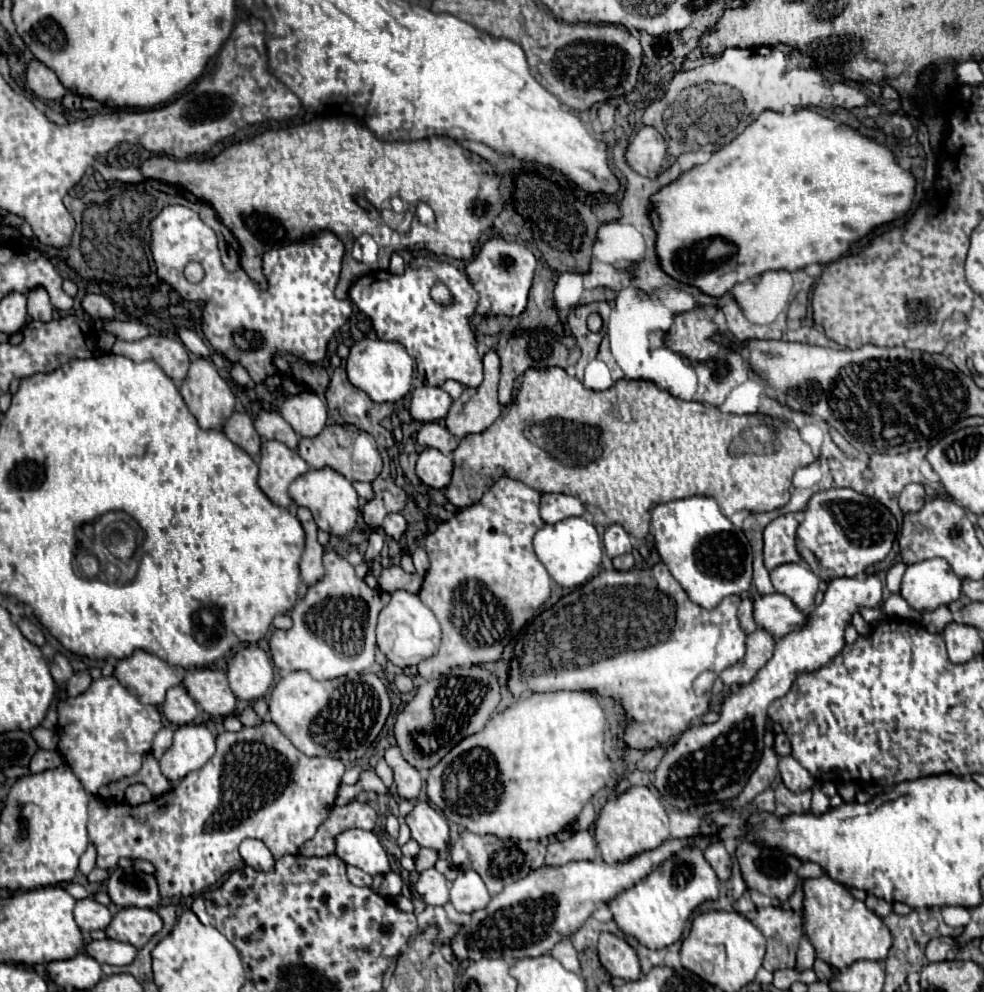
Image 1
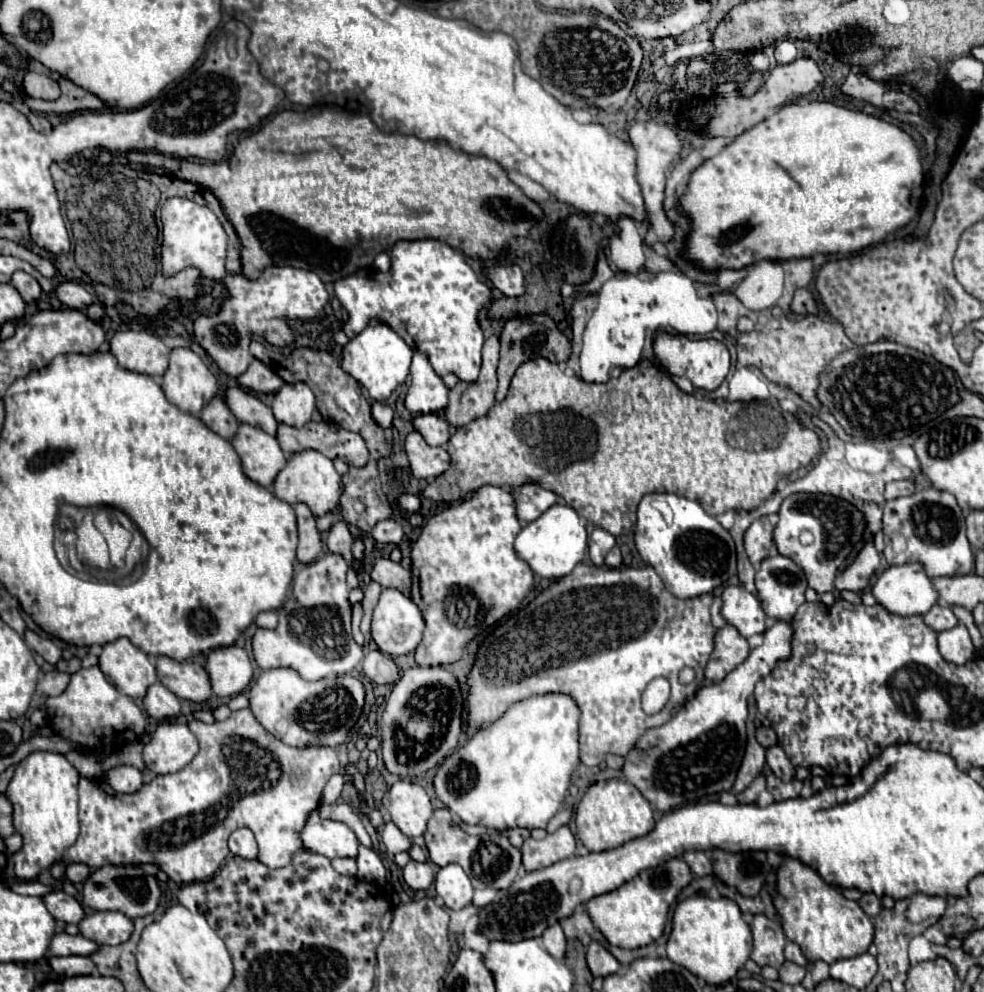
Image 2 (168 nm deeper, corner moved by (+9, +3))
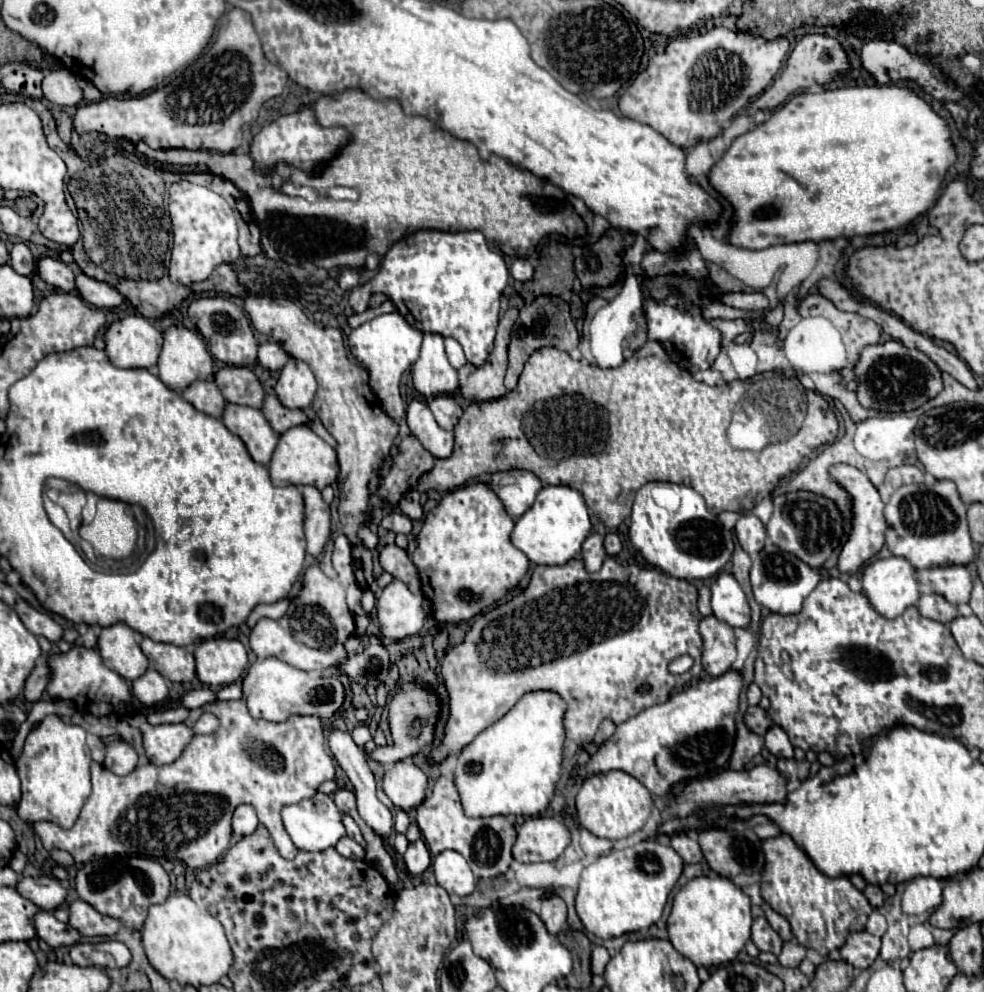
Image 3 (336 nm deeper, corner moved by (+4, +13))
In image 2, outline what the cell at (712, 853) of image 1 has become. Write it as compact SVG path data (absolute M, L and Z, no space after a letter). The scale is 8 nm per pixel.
M687 851L681 855L681 859L689 865L691 873L697 877L705 877L713 873L713 863L705 851Z

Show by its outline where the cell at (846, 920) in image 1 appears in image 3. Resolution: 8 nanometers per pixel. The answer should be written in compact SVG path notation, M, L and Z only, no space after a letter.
M778 835L774 839L766 839L762 843L762 851L766 857L766 865L764 865L764 875L762 875L762 897L764 901L776 911L780 913L784 919L788 919L788 923L792 925L792 933L798 939L798 943L806 949L814 949L820 955L826 957L826 953L840 949L846 943L846 937L854 931L864 931L866 921L872 913L872 907L868 903L868 899L862 895L862 891L858 891L848 877L828 877L824 875L812 861L810 857L798 849L798 845L794 845L790 835Z

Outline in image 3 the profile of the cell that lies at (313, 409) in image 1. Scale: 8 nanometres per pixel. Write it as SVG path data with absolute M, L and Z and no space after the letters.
M290 359L280 371L280 377L274 389L284 407L306 409L310 407L318 385L316 385L314 373L306 363L298 359Z

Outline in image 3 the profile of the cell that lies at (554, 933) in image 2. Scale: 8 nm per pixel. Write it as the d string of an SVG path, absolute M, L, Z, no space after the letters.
M556 895L552 899L544 899L540 917L542 917L548 933L556 939L558 933L562 931L562 927L566 925L566 903Z

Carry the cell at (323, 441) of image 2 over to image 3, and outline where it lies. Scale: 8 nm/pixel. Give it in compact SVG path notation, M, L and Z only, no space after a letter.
M266 395L264 399L264 407L262 407L264 417L268 419L268 423L272 425L272 429L276 433L286 433L292 427L298 425L308 425L308 415L302 409L286 409L276 395Z

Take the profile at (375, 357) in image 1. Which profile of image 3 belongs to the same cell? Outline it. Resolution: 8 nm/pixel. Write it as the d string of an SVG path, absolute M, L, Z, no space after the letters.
M394 311L388 315L380 315L372 321L362 323L358 329L350 331L348 337L348 347L354 359L368 369L370 375L370 387L376 393L382 409L394 419L400 421L404 417L404 403L400 399L400 377L406 369L414 365L420 353L420 343L422 343L422 333L406 323L406 319Z

